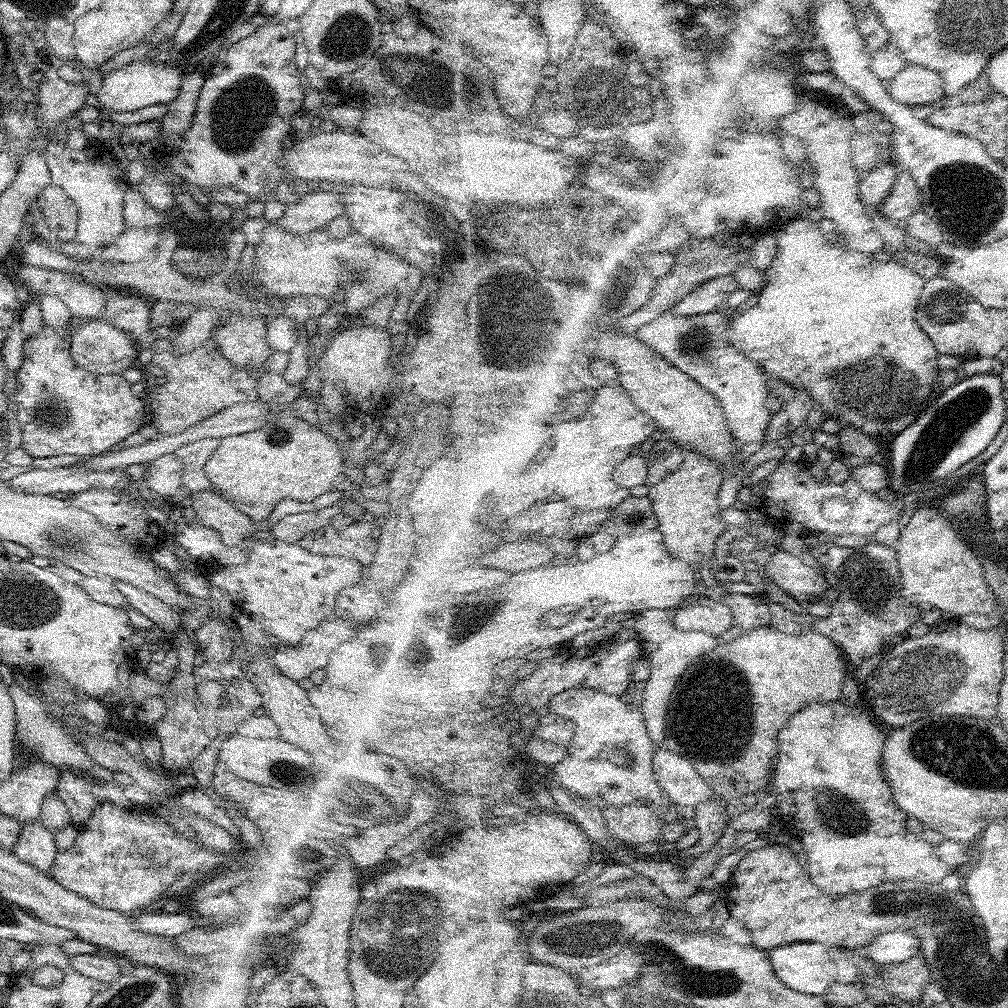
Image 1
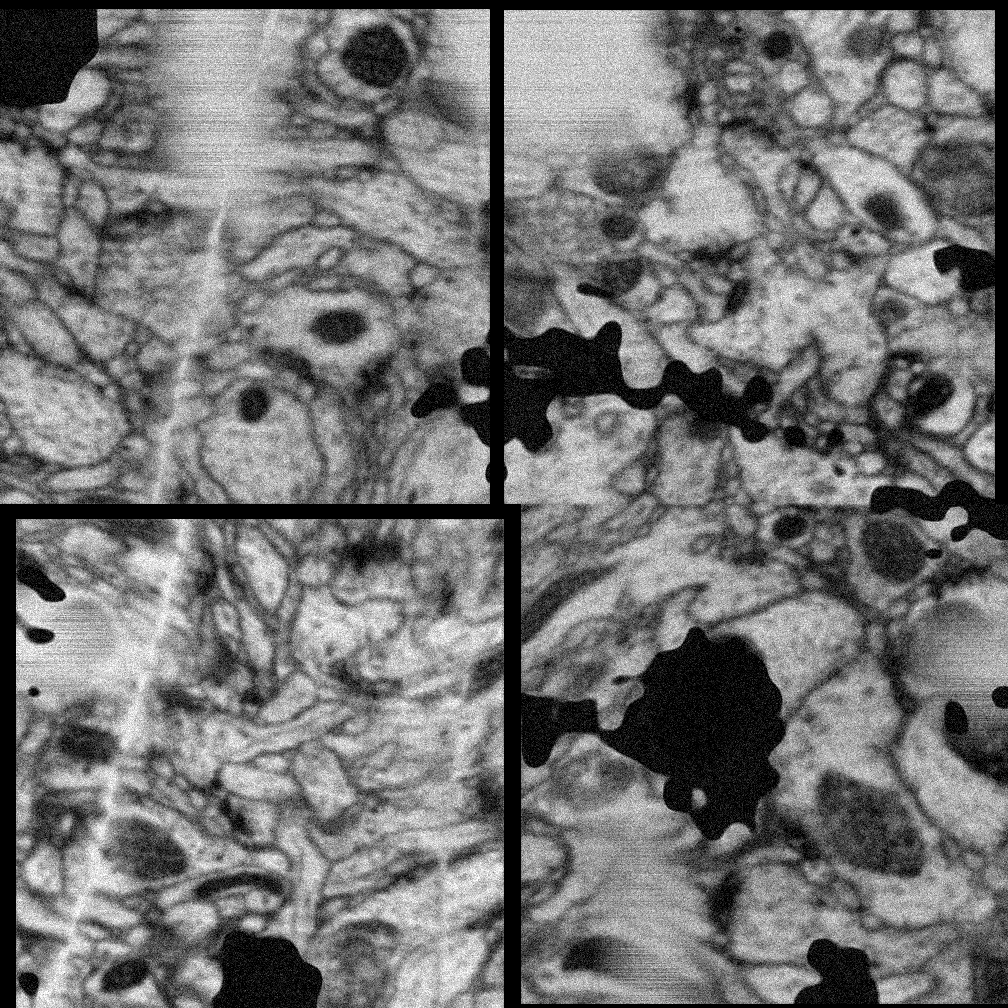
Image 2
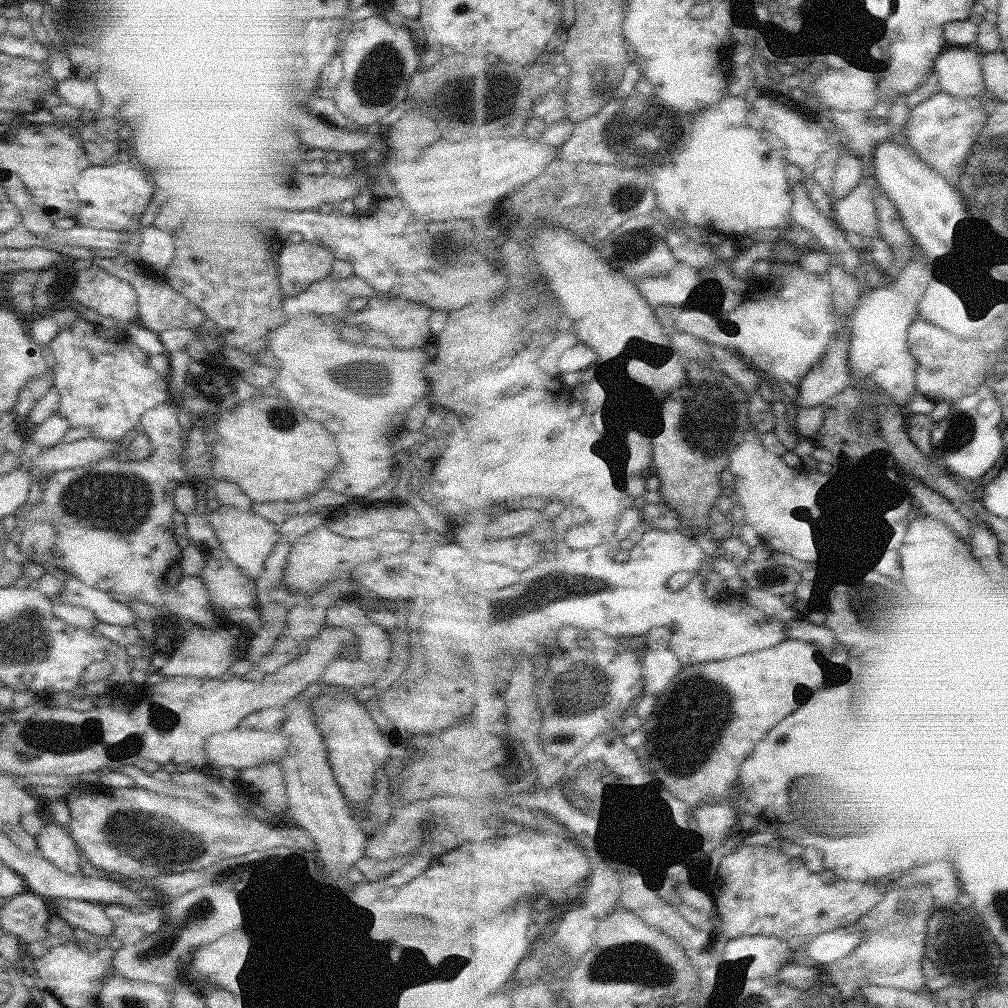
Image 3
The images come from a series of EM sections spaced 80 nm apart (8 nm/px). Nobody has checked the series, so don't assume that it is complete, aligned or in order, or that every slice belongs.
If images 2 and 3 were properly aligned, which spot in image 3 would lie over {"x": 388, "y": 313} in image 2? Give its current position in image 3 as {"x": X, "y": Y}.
{"x": 404, "y": 367}

